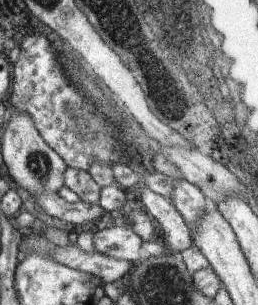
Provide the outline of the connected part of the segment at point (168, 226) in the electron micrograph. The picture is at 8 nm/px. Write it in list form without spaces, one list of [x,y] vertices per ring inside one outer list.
[[[141,185],[144,187],[141,193],[143,209],[161,226],[167,253],[177,256],[187,251],[194,243],[182,215],[170,200],[155,193],[152,188]]]

